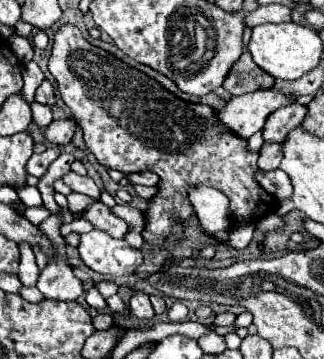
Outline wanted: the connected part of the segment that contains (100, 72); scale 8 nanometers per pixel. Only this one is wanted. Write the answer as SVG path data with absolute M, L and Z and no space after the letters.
M65 24L55 32L51 58L49 58L49 72L57 80L59 94L63 102L71 108L77 124L85 134L87 148L95 154L97 162L113 162L115 170L123 172L152 171L165 181L165 185L158 185L157 196L149 202L149 210L145 214L145 230L143 238L151 244L163 244L173 224L183 222L197 222L197 216L191 208L187 198L187 188L195 184L213 186L223 190L231 200L231 218L239 218L239 222L251 222L255 216L265 216L277 210L279 202L275 196L267 194L253 178L257 172L257 154L247 150L247 140L233 136L231 132L223 130L215 120L215 110L205 104L187 104L167 92L159 82L151 80L143 72L127 66L113 54L89 44L77 26Z

